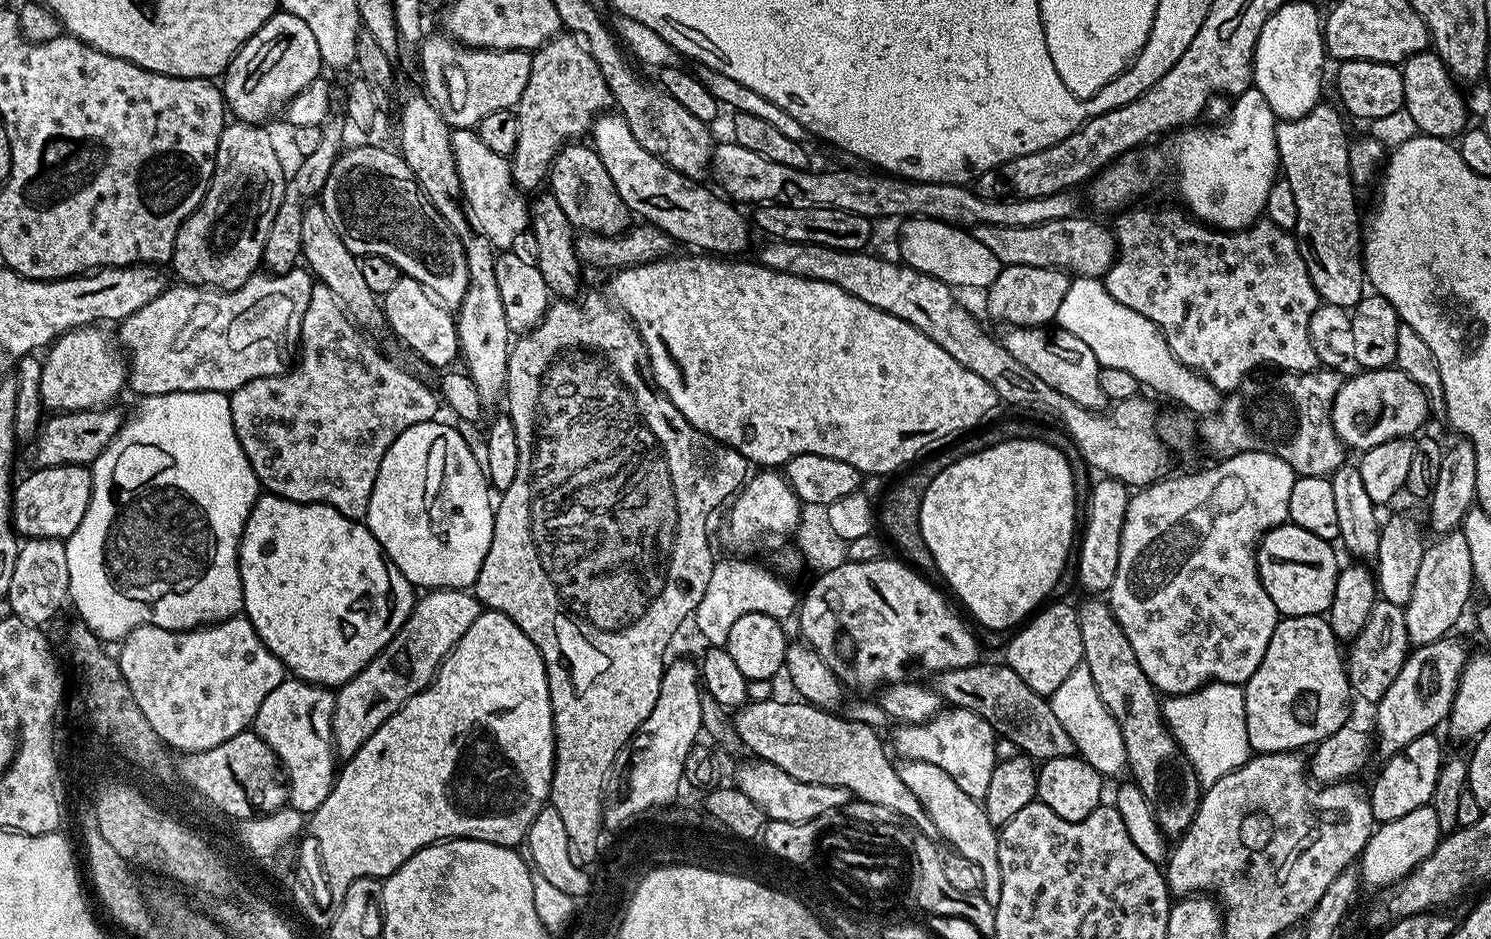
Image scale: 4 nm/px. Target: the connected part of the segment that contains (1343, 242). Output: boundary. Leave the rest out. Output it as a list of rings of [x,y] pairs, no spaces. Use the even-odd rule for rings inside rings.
[[[1321,102],[1316,108],[1310,110],[1308,114],[1303,115],[1302,118],[1279,121],[1276,125],[1276,149],[1280,155],[1279,167],[1282,169],[1283,179],[1284,176],[1288,179],[1288,188],[1292,191],[1293,202],[1296,203],[1296,228],[1294,227],[1296,245],[1300,247],[1300,253],[1306,262],[1306,270],[1314,282],[1314,290],[1320,295],[1321,301],[1323,301],[1325,305],[1333,304],[1333,306],[1336,307],[1333,309],[1336,310],[1351,310],[1355,308],[1356,303],[1364,299],[1366,295],[1366,265],[1362,255],[1362,220],[1360,224],[1360,216],[1356,213],[1356,195],[1358,195],[1358,192],[1352,182],[1350,162],[1348,161],[1350,135],[1348,136],[1347,130],[1344,129],[1345,117],[1341,115],[1339,111],[1337,112],[1338,113],[1336,113],[1327,102]]]

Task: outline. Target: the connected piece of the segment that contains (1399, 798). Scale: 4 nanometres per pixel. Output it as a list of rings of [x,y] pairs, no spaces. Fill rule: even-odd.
[[[1429,734],[1422,738],[1414,738],[1414,742],[1406,745],[1401,752],[1396,752],[1383,761],[1384,769],[1377,774],[1376,781],[1372,784],[1372,792],[1370,788],[1368,796],[1373,821],[1380,824],[1394,822],[1410,814],[1410,810],[1418,810],[1431,805],[1442,763],[1438,737],[1439,735]]]

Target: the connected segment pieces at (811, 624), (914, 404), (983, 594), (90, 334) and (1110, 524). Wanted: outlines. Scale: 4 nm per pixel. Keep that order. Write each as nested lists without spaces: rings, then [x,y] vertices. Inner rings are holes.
[[[885,558],[878,562],[854,562],[853,560],[848,560],[847,563],[838,566],[837,569],[821,571],[817,575],[817,580],[809,586],[808,593],[805,596],[803,593],[802,599],[799,601],[798,617],[800,616],[800,632],[804,635],[801,636],[803,643],[811,646],[824,659],[826,666],[830,666],[830,670],[836,675],[836,679],[840,681],[841,685],[847,686],[849,689],[852,687],[857,688],[860,692],[868,692],[871,688],[877,687],[876,689],[879,689],[881,686],[889,684],[916,682],[923,677],[920,676],[923,672],[929,672],[929,674],[945,672],[951,668],[970,666],[981,659],[980,648],[976,645],[976,636],[964,625],[965,617],[963,615],[960,617],[948,605],[947,598],[924,577],[927,575],[921,574],[915,567],[909,566],[907,563],[904,564],[899,564],[898,561],[891,560],[891,558]]]
[[[669,254],[662,260],[651,260],[648,264],[633,264],[631,268],[619,269],[613,275],[616,277],[608,284],[607,295],[611,303],[638,330],[648,351],[650,376],[656,387],[670,402],[674,402],[674,406],[678,406],[680,413],[695,428],[738,450],[738,454],[745,456],[753,465],[760,464],[756,466],[772,470],[787,464],[790,458],[798,454],[822,454],[822,458],[838,458],[838,462],[850,462],[850,466],[857,468],[865,477],[888,476],[891,472],[899,473],[913,462],[919,461],[929,451],[927,448],[931,444],[936,444],[947,436],[959,437],[979,429],[985,423],[983,420],[998,405],[994,386],[990,386],[986,378],[978,378],[974,370],[966,370],[966,366],[962,366],[958,358],[950,358],[950,354],[946,354],[946,350],[942,350],[938,342],[926,338],[922,330],[910,326],[910,322],[902,322],[902,318],[894,318],[894,314],[886,314],[862,302],[862,298],[854,298],[854,294],[830,282],[807,280],[789,272],[770,270],[759,262],[743,264],[740,258],[721,258],[716,254],[676,255]]]
[[[1017,438],[1015,440],[1003,440],[1001,444],[991,444],[989,448],[983,448],[969,456],[963,456],[958,462],[946,466],[942,474],[930,482],[926,494],[922,498],[922,514],[920,525],[922,526],[922,538],[932,555],[935,571],[944,575],[944,580],[956,591],[956,596],[968,607],[967,615],[977,620],[984,628],[992,632],[1004,632],[1007,628],[1015,629],[1023,625],[1049,599],[1048,595],[1056,588],[1060,575],[1064,572],[1064,563],[1068,560],[1068,551],[1073,551],[1074,537],[1078,532],[1078,520],[1076,524],[1076,480],[1072,477],[1073,461],[1067,460],[1064,453],[1056,447],[1055,443],[1046,442],[1047,439],[1029,440]]]
[[[100,326],[72,328],[57,336],[47,349],[48,356],[43,357],[42,366],[42,402],[45,409],[53,413],[65,413],[90,410],[91,408],[107,408],[120,391],[125,391],[128,383],[128,361],[119,343],[103,332]]]
[[[1100,478],[1088,496],[1088,521],[1083,521],[1082,535],[1078,540],[1080,561],[1076,576],[1088,594],[1106,594],[1112,589],[1114,574],[1118,574],[1118,554],[1122,546],[1122,522],[1126,522],[1126,506],[1130,495],[1129,485],[1120,480]]]

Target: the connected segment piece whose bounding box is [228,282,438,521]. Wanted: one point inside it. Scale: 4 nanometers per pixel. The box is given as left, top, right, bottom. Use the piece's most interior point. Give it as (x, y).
(316, 435)

